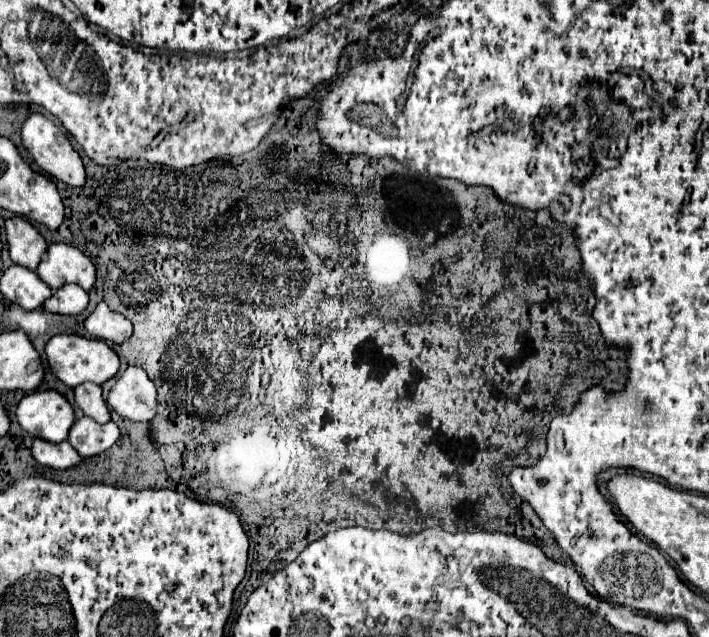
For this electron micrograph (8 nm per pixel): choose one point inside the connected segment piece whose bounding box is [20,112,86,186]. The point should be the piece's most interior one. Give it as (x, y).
(49, 145)

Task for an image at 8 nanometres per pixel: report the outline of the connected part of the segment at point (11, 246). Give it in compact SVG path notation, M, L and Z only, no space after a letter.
M14 216L8 218L6 224L6 240L8 240L8 252L14 264L20 264L28 270L36 270L38 262L42 260L46 252L46 240L42 234L24 218Z

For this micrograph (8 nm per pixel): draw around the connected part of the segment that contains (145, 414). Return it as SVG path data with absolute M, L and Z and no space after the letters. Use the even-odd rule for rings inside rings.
M128 366L112 386L108 404L122 418L150 422L156 414L156 388L142 368Z

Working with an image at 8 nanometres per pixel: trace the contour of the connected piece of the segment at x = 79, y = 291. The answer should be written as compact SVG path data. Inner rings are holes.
M64 284L42 304L44 310L56 314L80 314L86 306L88 306L88 294L84 288L76 284Z

